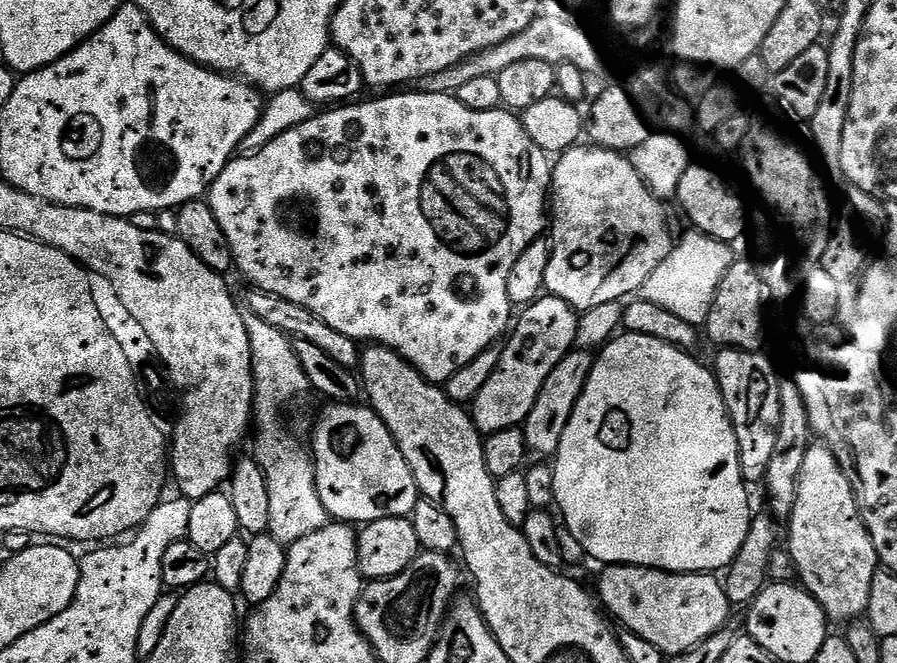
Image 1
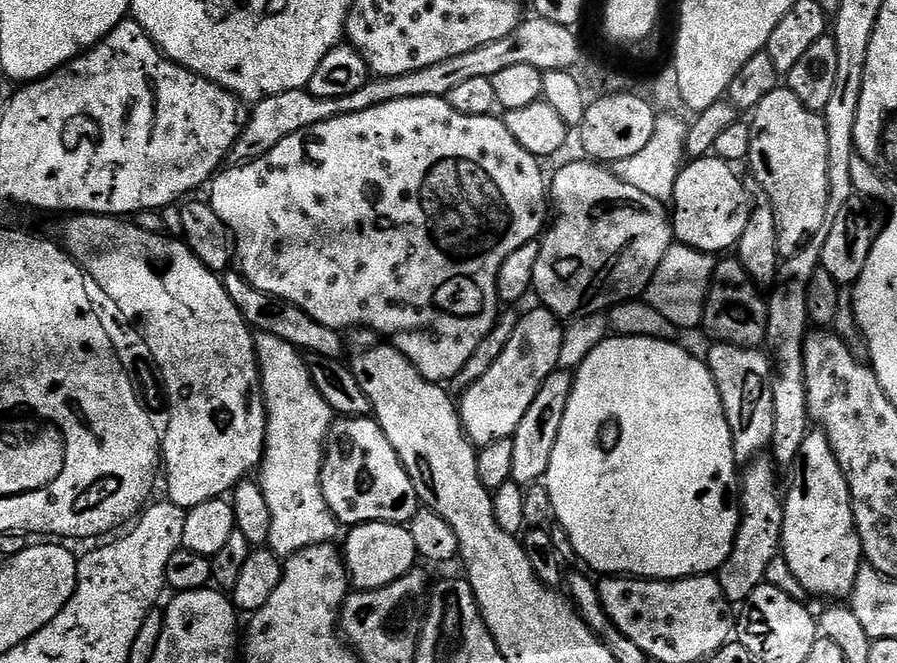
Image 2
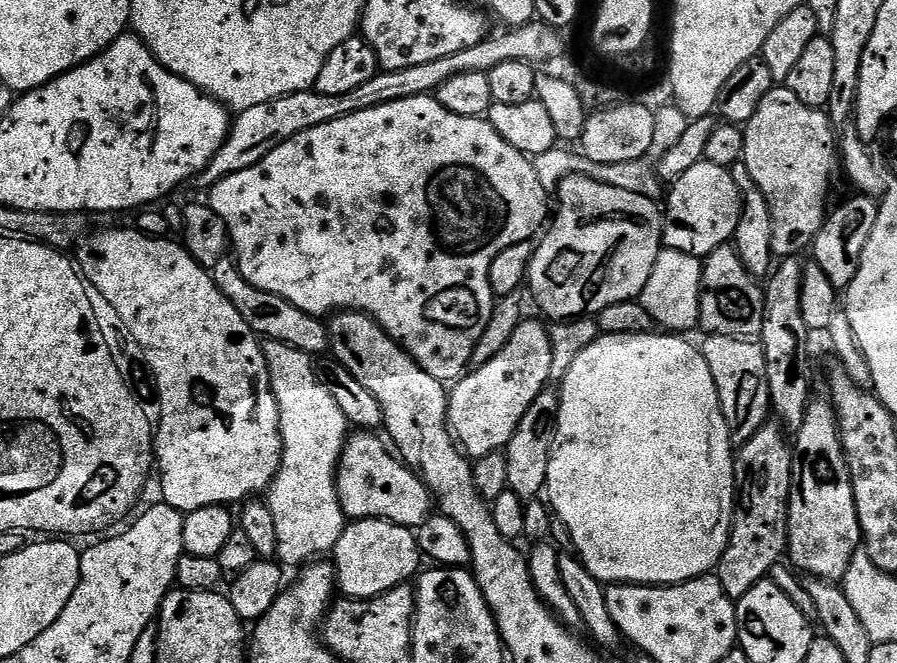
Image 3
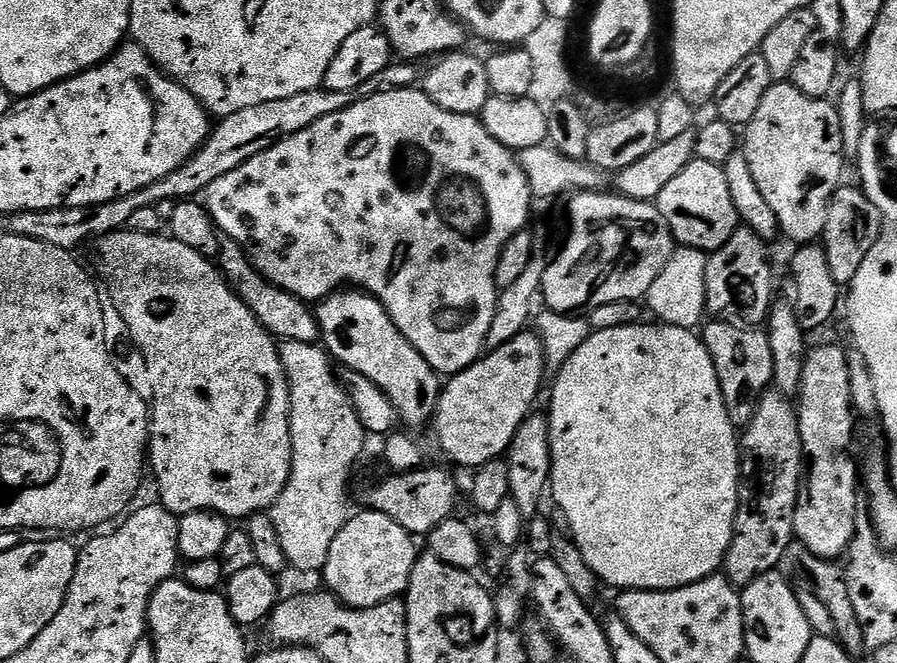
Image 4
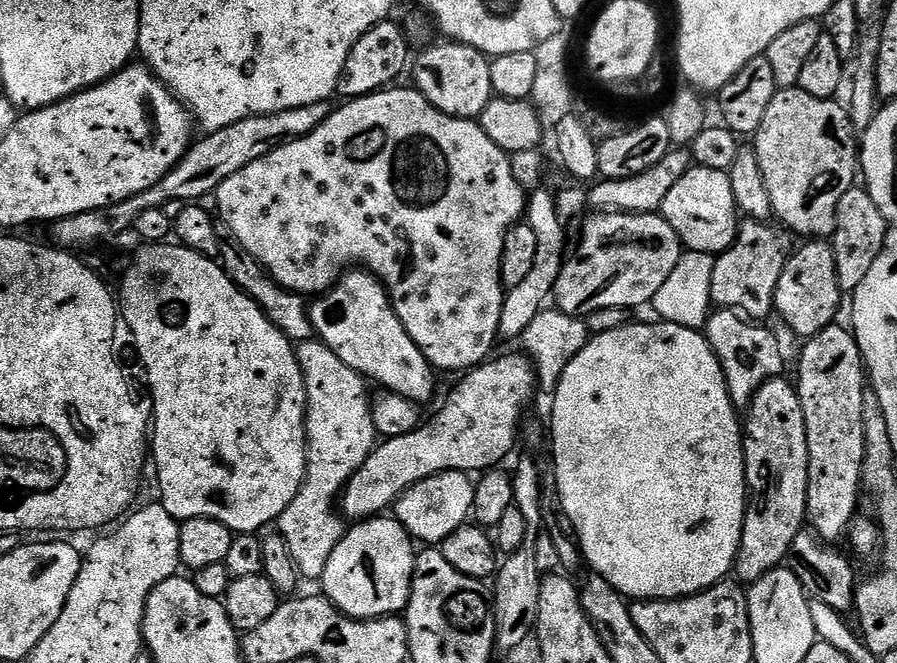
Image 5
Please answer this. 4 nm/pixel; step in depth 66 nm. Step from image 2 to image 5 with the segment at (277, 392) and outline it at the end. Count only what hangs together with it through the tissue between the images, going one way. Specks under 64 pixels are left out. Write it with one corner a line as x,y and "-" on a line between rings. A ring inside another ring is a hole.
313,338
295,345
297,362
300,364
301,374
304,376
305,398
307,407
304,414
304,434
308,442
308,465
304,471
298,494
290,506
280,515
278,531
280,537
290,546
290,558
294,558
297,573
308,580
319,581
326,570
326,562
330,562
330,554
334,554
334,546
343,538
346,531
345,521
339,511
332,512
332,504
337,503
348,479
355,474
366,462
366,458
377,443
378,435
372,425
372,404
368,400
368,388
365,377
357,374
330,346
326,346
323,340

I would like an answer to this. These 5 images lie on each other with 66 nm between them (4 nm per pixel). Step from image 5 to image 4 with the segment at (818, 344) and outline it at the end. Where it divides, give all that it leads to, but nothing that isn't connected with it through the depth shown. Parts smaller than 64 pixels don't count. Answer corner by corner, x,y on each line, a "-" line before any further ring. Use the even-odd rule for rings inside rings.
824,344
816,349
813,347
804,357
798,393
800,437
805,465
794,514
795,539
810,554
833,562
839,561
847,553
855,534
858,460
852,457
854,411
847,358
847,351
836,344

